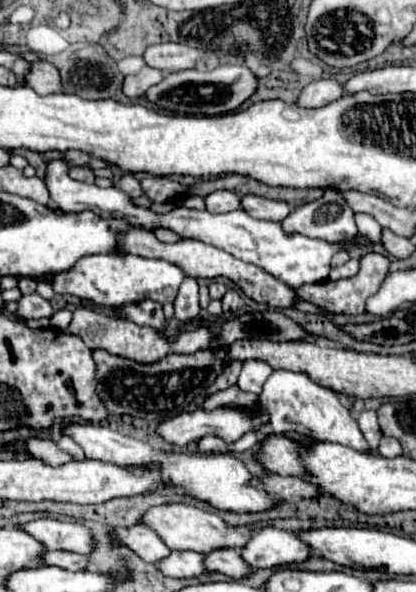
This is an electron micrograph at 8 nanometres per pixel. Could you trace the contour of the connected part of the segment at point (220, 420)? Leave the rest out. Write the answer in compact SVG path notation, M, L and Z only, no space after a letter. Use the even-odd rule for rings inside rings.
M274 371L264 383L262 393L252 407L216 407L212 411L200 407L192 413L172 417L170 421L164 421L158 427L158 433L176 447L184 447L190 441L196 441L204 435L214 435L226 443L228 441L232 443L238 441L248 431L256 431L260 437L278 435L284 431L298 431L316 441L334 441L340 445L348 445L352 449L368 451L368 445L358 429L356 419L340 403L338 395L326 387L316 385L304 373L292 373L292 371Z

